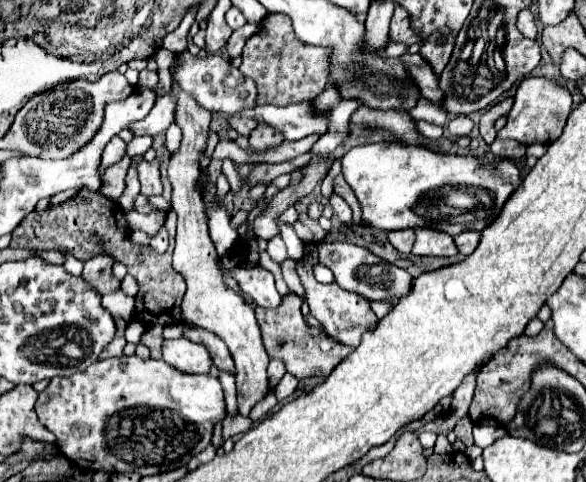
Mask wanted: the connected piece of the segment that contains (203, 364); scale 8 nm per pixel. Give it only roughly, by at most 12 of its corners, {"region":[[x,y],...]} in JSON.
{"region":[[184,337],[164,341],[162,359],[182,373],[208,373],[208,349]]}

